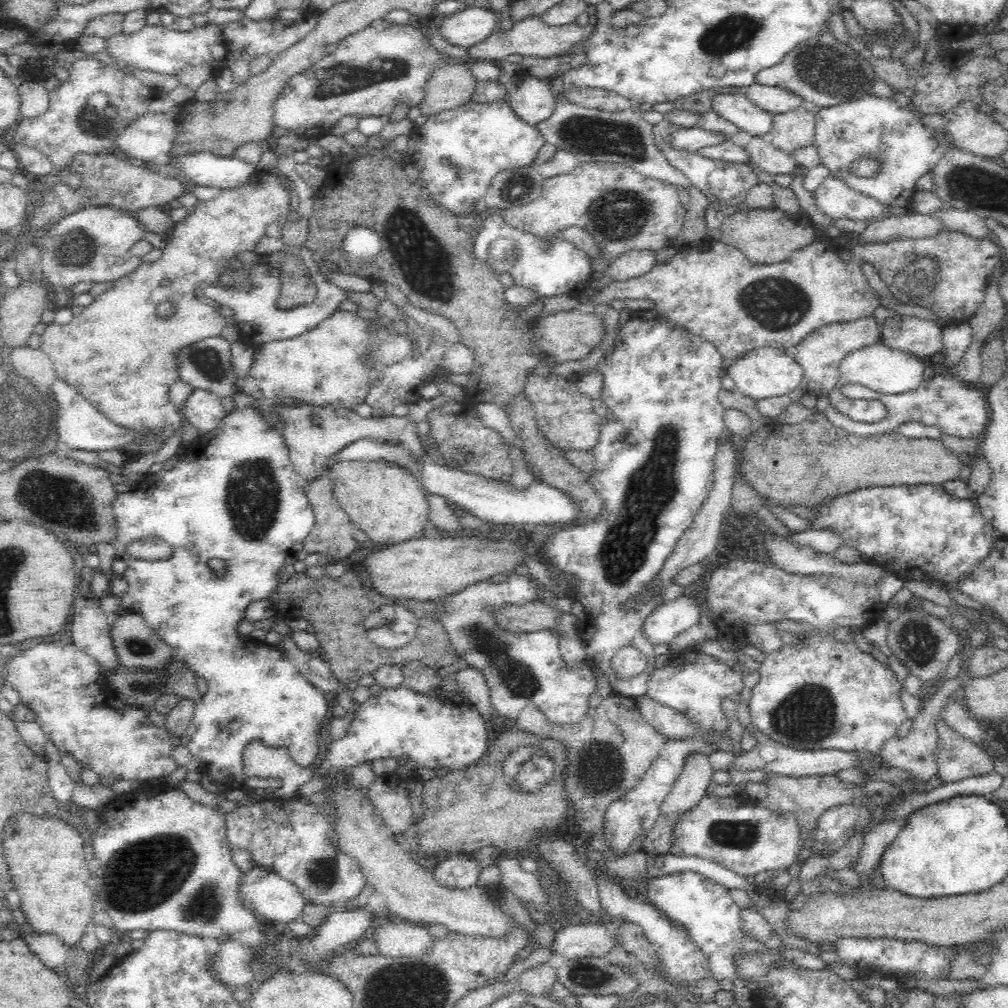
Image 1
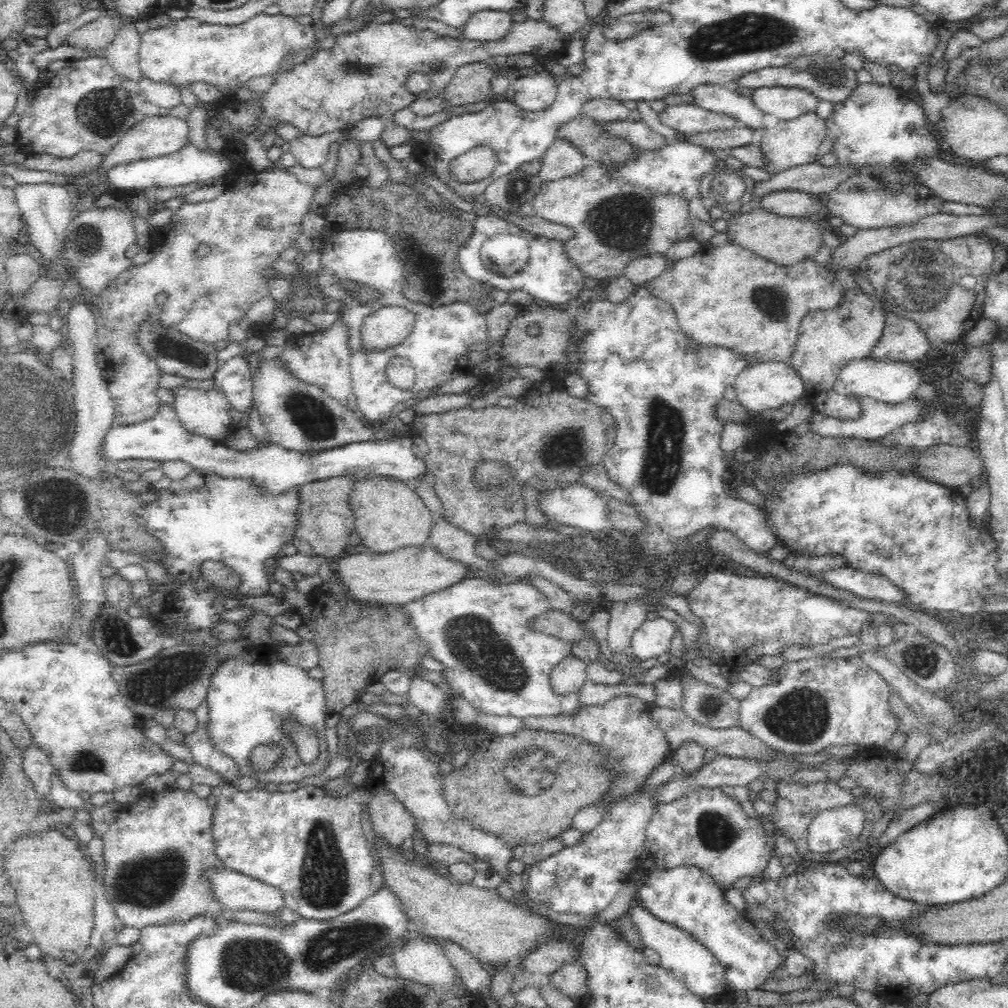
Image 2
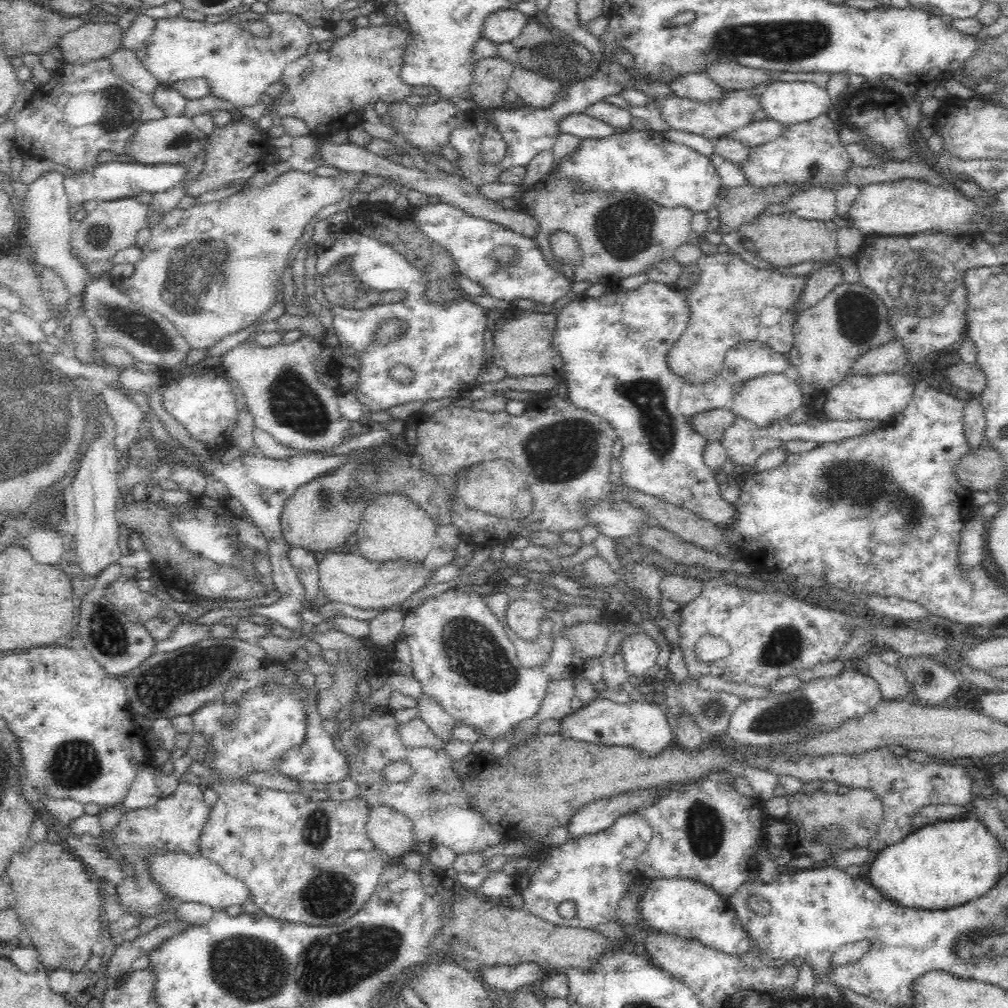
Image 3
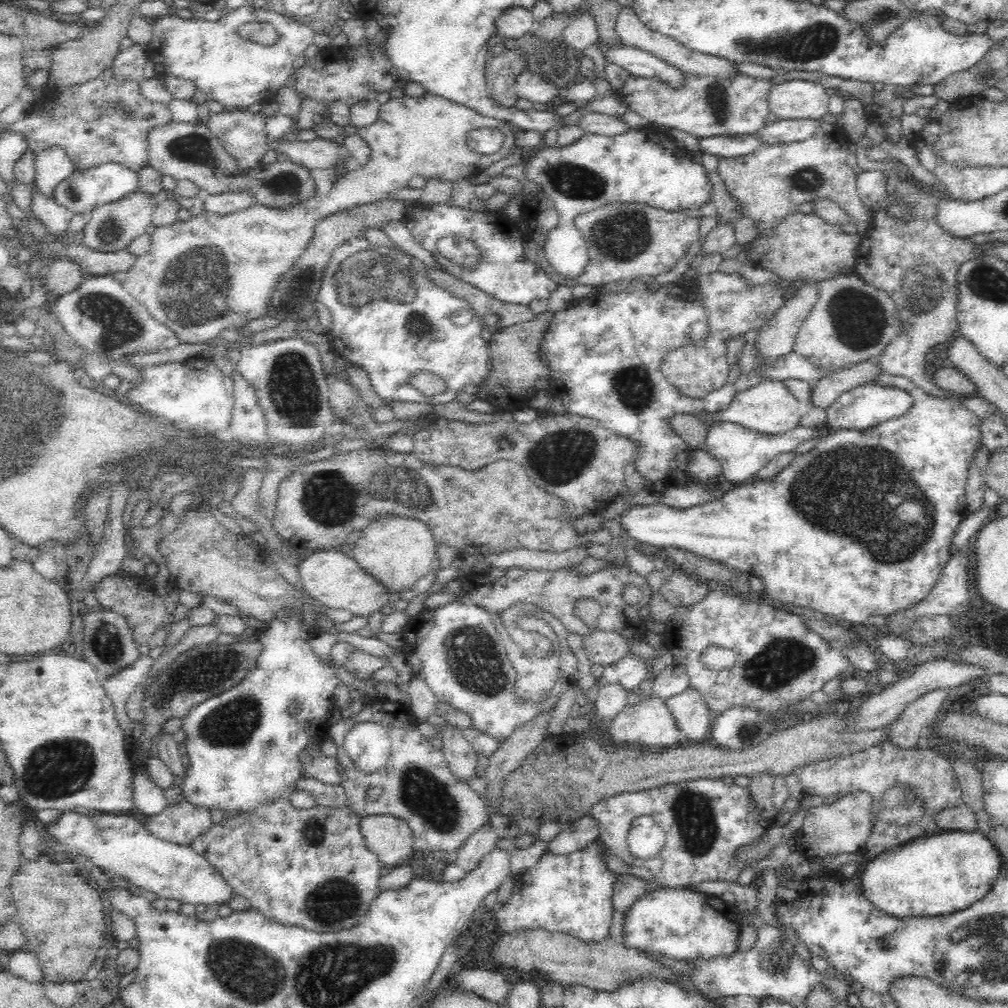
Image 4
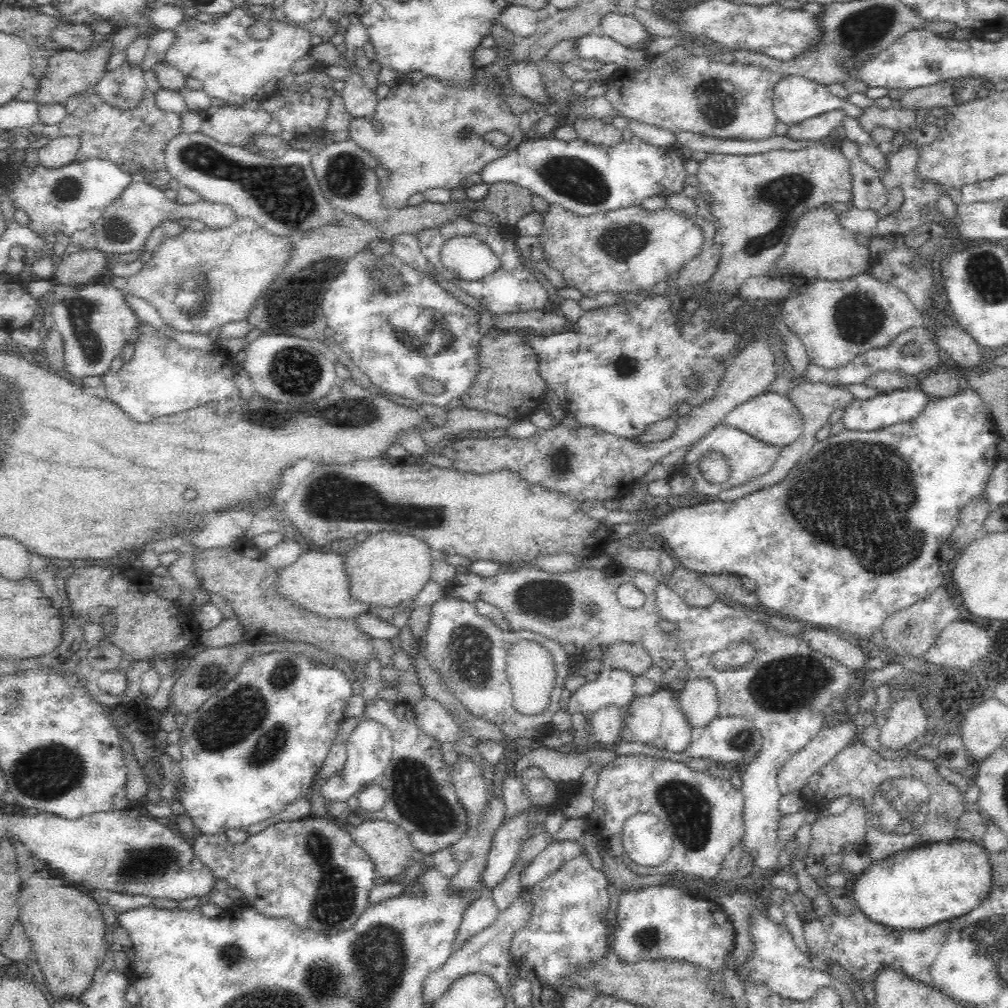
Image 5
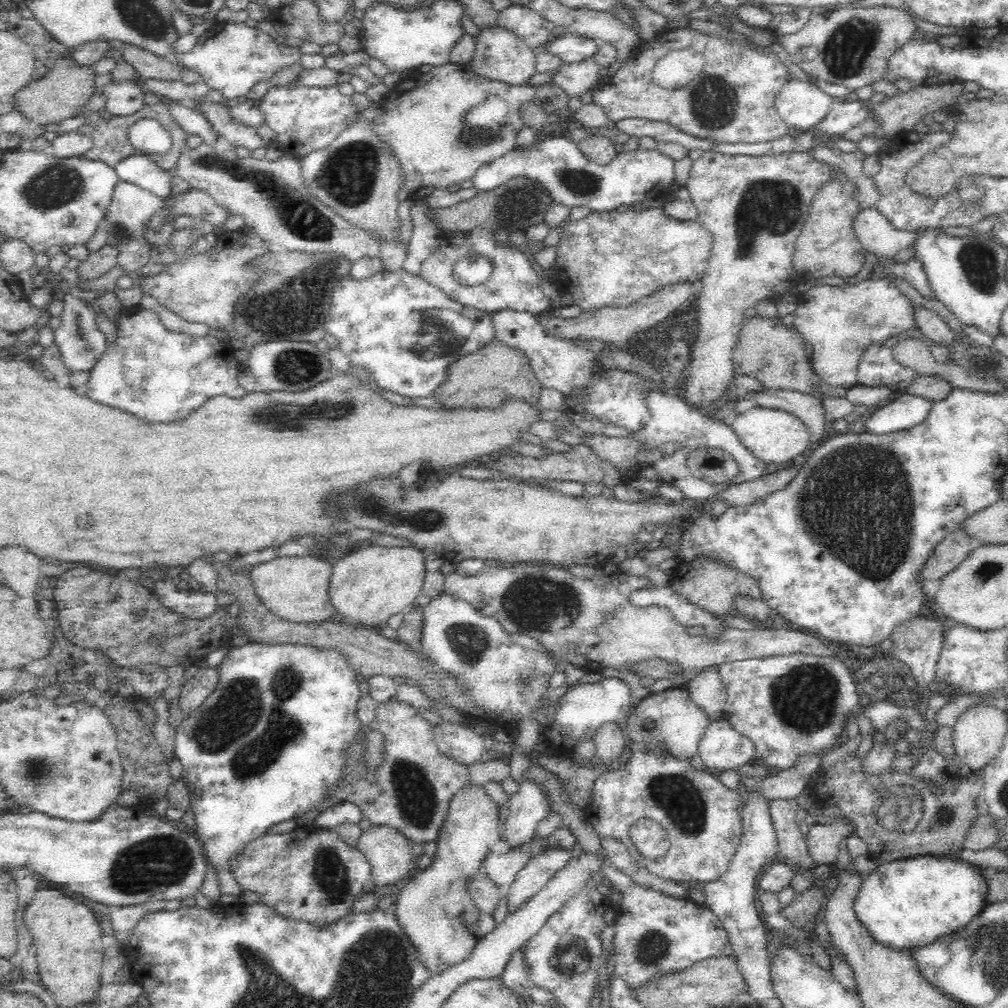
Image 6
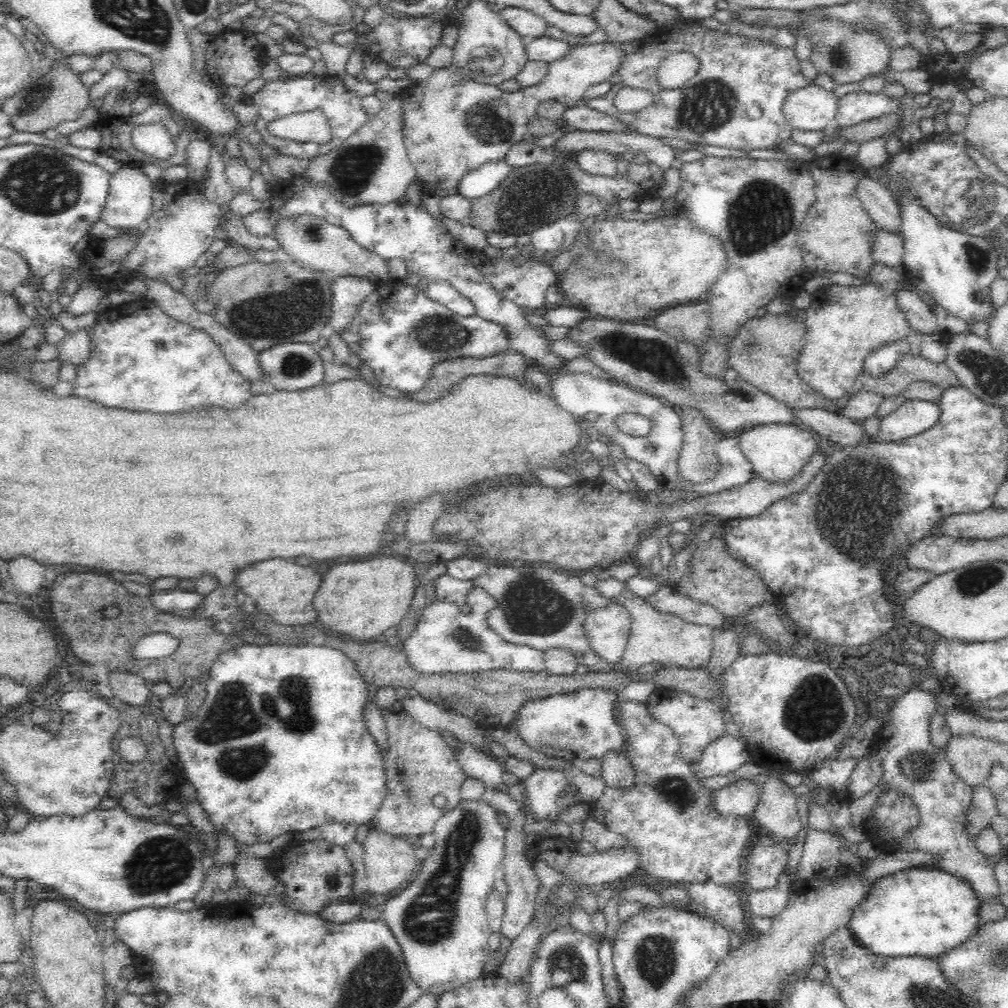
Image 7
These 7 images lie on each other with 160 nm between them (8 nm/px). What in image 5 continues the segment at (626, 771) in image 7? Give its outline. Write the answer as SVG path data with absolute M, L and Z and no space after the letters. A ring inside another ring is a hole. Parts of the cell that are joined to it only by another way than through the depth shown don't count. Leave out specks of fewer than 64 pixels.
M610 703L596 709L588 716L588 727L594 734L599 747L615 745L619 739L619 730L622 726L622 716L625 708Z

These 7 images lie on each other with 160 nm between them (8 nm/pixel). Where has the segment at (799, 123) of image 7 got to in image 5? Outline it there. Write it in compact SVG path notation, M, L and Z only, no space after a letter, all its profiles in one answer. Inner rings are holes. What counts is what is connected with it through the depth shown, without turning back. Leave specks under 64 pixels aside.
M796 76L781 78L774 87L772 101L777 120L788 125L832 110L842 110L853 119L863 112L863 108L844 101L822 84Z

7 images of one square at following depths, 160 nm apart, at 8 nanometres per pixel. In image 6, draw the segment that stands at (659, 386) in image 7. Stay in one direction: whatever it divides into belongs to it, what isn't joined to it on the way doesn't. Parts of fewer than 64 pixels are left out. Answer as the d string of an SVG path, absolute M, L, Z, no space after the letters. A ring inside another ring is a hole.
M763 389L756 391L757 406L781 408L798 418L810 434L809 444L813 447L825 438L825 409L821 397L800 390Z

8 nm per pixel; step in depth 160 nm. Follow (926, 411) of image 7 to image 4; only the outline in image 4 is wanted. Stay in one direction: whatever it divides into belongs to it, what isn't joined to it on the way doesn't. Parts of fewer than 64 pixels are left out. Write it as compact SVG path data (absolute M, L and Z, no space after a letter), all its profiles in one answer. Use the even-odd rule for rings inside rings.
M878 381L853 386L848 390L842 391L834 399L834 402L830 403L830 406L826 406L827 426L832 430L862 430L874 427L882 422L887 422L892 418L898 418L898 416L906 414L910 410L910 406L913 406L912 401L911 394L902 389L902 387L884 385L884 383Z

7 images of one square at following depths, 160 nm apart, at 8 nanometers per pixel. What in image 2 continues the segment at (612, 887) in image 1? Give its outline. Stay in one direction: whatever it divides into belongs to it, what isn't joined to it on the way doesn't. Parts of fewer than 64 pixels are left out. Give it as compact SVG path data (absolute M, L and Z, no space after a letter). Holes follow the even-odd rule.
M640 904L631 905L624 915L640 931L646 947L652 948L658 953L660 957L659 965L664 970L667 970L678 982L681 982L690 992L698 995L705 1002L711 1001L715 994L728 990L723 966L690 933L678 928L676 925L658 919L648 908L640 906Z

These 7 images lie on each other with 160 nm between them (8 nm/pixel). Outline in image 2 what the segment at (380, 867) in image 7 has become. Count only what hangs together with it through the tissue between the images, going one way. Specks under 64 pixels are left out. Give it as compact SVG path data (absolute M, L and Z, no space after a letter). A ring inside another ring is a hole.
M380 786L371 794L367 813L375 833L386 836L390 845L401 846L416 831L413 815L389 788Z

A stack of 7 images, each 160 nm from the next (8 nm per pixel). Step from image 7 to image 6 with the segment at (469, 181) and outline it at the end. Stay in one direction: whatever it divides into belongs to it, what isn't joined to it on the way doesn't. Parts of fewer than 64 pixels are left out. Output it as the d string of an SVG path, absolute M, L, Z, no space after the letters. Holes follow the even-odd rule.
M550 136L530 146L510 149L506 154L480 166L471 178L473 186L481 191L492 190L510 178L532 180L547 192L551 202L564 206L586 206L592 212L610 212L618 206L632 206L642 200L664 199L674 180L675 160L660 149L642 150L635 144L626 145L610 162L598 163L588 159L578 143L564 136Z

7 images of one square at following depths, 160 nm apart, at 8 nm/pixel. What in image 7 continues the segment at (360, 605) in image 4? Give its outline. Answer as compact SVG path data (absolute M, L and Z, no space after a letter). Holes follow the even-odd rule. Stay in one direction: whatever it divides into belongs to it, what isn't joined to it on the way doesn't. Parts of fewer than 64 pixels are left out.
M264 560L241 568L233 578L233 584L240 586L274 621L281 625L317 623L318 611L314 607L314 596L322 586L322 574L314 566L300 566L292 560Z

